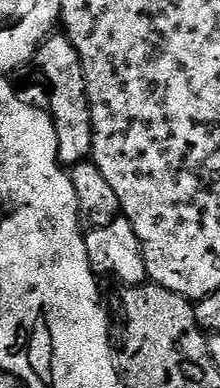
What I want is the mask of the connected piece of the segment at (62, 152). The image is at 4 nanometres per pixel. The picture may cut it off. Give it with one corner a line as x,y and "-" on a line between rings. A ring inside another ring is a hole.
56,31
35,52
33,65
39,68
40,75
47,80
47,89
51,92
49,112
57,131
59,163
64,167
80,165
90,158
93,147
93,123
81,55
77,55
77,47
73,47
66,33

